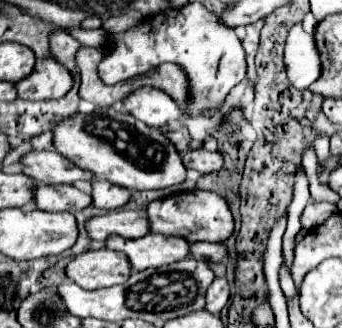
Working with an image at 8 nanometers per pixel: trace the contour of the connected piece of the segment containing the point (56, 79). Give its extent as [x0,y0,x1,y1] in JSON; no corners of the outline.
[16,58,72,100]

